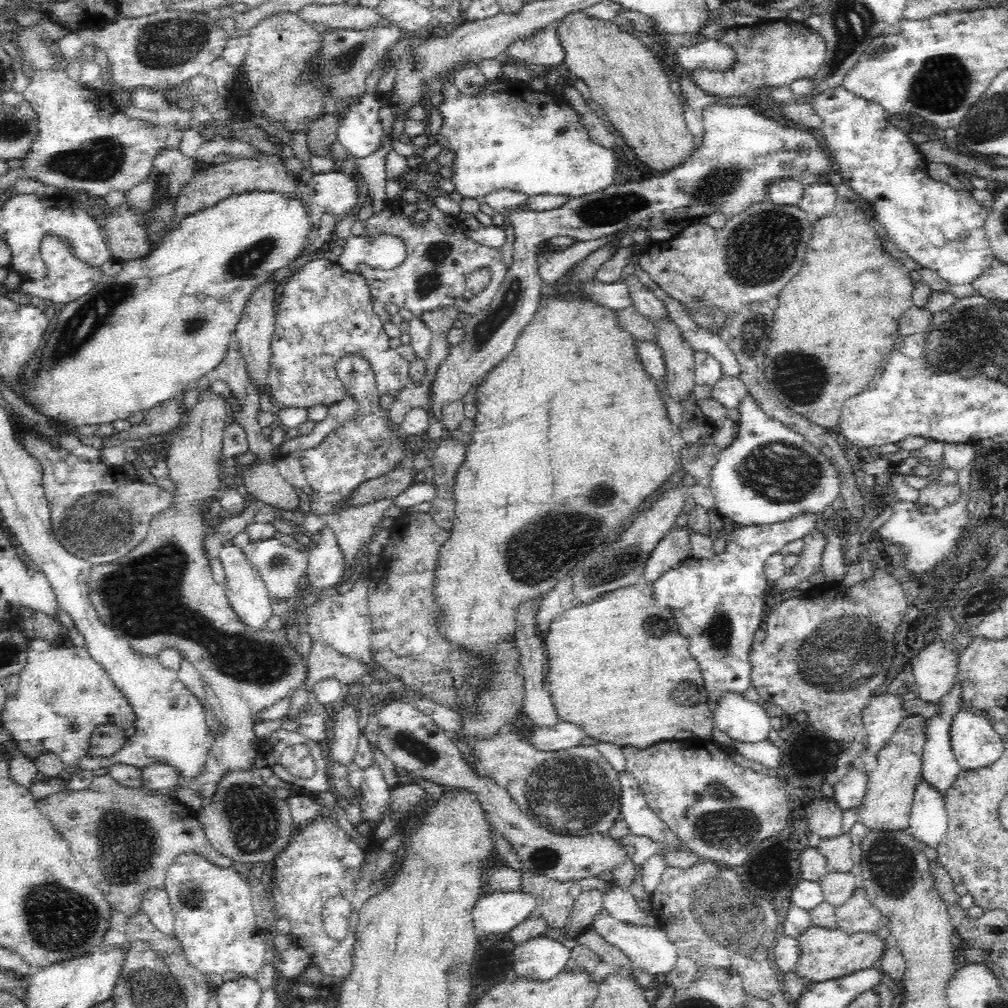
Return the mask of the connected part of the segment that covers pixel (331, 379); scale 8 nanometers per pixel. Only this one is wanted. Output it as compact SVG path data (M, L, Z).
M326 250L316 255L316 260L305 260L298 274L290 276L281 286L275 308L275 329L270 341L270 368L268 394L274 402L284 408L310 408L315 404L331 406L347 394L341 387L335 371L336 361L345 354L359 354L367 358L376 375L380 396L396 396L409 381L410 362L405 360L396 348L390 346L390 337L384 331L384 323L374 310L372 289L362 272L345 270L338 259L332 259Z

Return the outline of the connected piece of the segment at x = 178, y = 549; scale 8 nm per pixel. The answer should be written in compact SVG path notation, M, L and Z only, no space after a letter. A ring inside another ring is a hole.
M210 388L200 392L199 401L187 410L184 426L176 431L166 450L169 478L176 490L171 492L173 498L169 505L152 515L147 535L128 554L114 562L92 566L87 578L89 601L100 621L107 628L114 629L116 635L136 653L156 657L164 648L174 648L188 657L198 670L204 683L207 704L219 728L214 734L209 734L210 746L204 768L191 779L180 782L182 788L192 792L198 792L204 784L217 785L230 773L252 772L260 775L260 750L258 745L254 746L259 741L254 726L261 721L260 712L274 706L292 689L300 689L308 674L306 658L288 647L284 634L268 629L250 631L240 622L230 607L225 585L221 586L212 577L212 560L208 559L204 547L206 532L210 530L206 526L206 517L220 490L226 468L222 442L226 425L231 420L231 410L222 393Z

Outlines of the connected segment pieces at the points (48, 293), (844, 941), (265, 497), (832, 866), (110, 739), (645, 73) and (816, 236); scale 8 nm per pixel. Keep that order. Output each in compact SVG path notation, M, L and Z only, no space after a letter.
M48 236L42 241L40 254L46 264L46 271L44 278L36 280L23 280L17 288L19 292L25 293L30 296L37 296L50 302L60 302L66 304L76 300L79 296L86 294L92 290L96 284L103 282L104 272L101 266L93 266L80 257L76 257L72 251L62 248L60 238L57 236Z
M814 925L809 926L797 939L800 956L793 972L809 983L832 980L855 970L872 966L888 943L877 934L868 932L844 934L837 928L830 930Z
M264 461L257 465L247 465L240 474L250 499L256 498L277 508L297 511L297 489L283 479L273 462Z
M845 832L834 838L820 840L817 849L828 863L828 872L848 872L856 867L852 861L852 845L850 835Z
M112 724L96 725L90 737L87 755L110 758L124 747L126 740L127 737L122 727Z
M575 10L560 19L557 32L564 49L564 66L570 70L574 79L580 78L588 84L591 98L608 115L610 124L616 129L615 134L620 142L628 147L636 160L651 171L670 171L695 152L697 145L692 133L687 128L681 101L678 95L670 89L670 76L662 66L660 58L633 33L624 32L618 24L610 19L596 18L586 11Z
M838 197L828 216L814 222L812 240L798 273L780 290L780 304L765 356L765 379L784 406L825 429L839 426L842 404L864 392L880 362L894 350L900 316L912 304L914 280L900 260L884 252L883 240L868 223L864 210Z

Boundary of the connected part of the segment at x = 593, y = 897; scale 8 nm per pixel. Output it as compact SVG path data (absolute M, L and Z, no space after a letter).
M588 890L575 899L564 934L557 939L558 942L576 938L590 927L593 916L603 908L601 895L600 890Z

